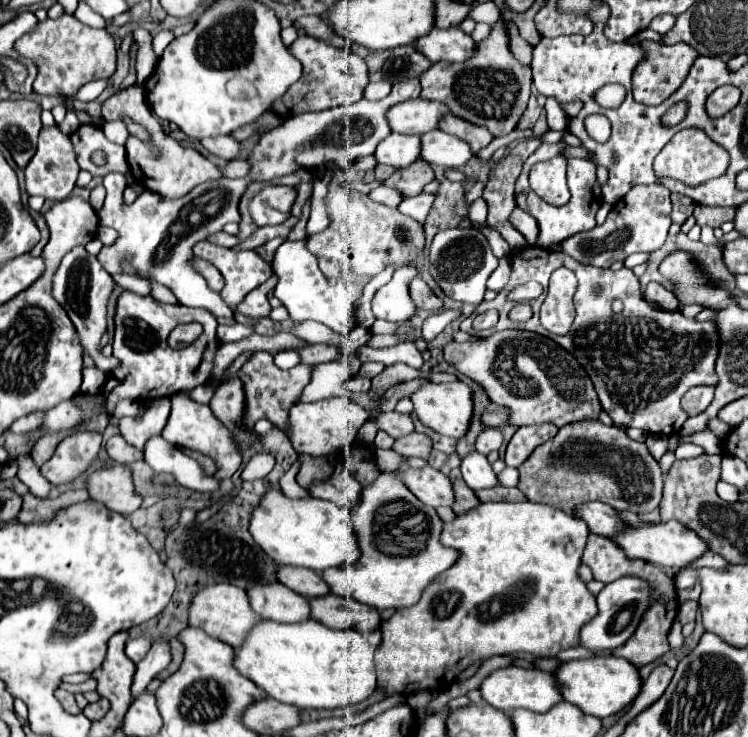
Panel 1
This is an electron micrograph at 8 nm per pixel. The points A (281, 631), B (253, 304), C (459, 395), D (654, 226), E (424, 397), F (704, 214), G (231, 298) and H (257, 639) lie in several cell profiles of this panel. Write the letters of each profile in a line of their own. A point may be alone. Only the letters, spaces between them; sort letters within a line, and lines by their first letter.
A H
B
C E
D
F
G

